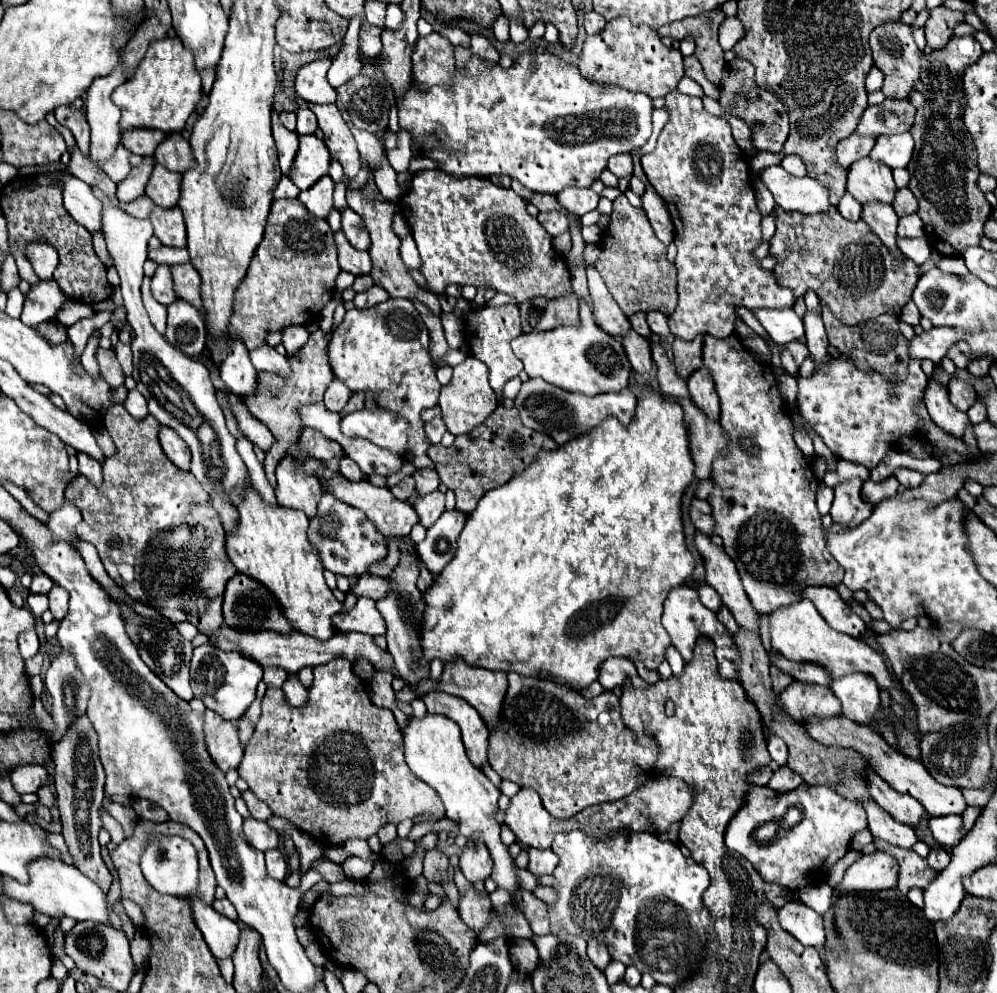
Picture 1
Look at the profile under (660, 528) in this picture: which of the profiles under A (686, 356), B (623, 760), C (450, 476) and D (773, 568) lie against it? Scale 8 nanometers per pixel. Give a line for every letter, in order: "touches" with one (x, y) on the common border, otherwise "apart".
A: apart
B: touches (543, 677)
C: touches (507, 481)
D: apart

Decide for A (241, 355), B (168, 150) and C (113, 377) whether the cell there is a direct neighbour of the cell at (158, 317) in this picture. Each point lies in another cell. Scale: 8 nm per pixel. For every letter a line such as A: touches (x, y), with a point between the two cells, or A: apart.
A: apart
B: apart
C: apart

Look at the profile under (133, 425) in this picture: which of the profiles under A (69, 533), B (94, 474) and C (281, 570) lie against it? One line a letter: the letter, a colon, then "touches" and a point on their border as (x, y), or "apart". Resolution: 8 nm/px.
A: touches (80, 516)
B: touches (91, 481)
C: touches (227, 555)

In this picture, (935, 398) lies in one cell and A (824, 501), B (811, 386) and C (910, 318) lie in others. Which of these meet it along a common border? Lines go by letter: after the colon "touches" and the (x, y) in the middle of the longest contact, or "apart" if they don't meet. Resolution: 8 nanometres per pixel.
A: apart
B: touches (925, 388)
C: apart

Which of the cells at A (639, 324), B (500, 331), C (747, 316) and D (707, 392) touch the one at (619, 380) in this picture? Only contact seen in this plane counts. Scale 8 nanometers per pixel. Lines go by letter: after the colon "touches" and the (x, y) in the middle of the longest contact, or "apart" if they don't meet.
A: apart
B: touches (513, 350)
C: apart
D: apart

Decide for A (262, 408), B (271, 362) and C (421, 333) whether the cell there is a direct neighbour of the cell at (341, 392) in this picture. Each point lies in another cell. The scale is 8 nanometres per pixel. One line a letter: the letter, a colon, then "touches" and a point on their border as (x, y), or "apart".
A: touches (326, 389)
B: apart
C: touches (343, 383)

